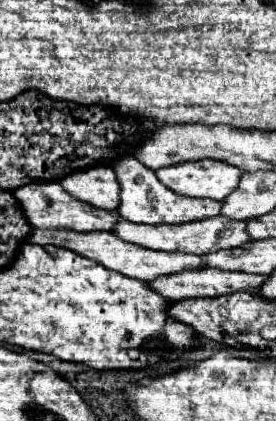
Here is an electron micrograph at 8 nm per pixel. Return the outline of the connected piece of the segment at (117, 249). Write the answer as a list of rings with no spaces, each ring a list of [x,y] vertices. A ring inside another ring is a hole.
[[[33,229],[31,237],[27,239],[31,243],[39,243],[39,245],[57,245],[57,247],[65,247],[71,249],[91,261],[101,263],[107,269],[119,271],[127,277],[133,279],[141,279],[141,281],[151,281],[155,277],[161,275],[169,275],[169,273],[179,273],[183,269],[199,269],[205,267],[203,261],[197,255],[187,255],[187,253],[157,253],[157,251],[149,251],[145,247],[137,247],[133,243],[125,243],[119,237],[115,237],[113,233],[73,233],[73,229],[55,229],[55,231],[43,231],[43,229]]]

